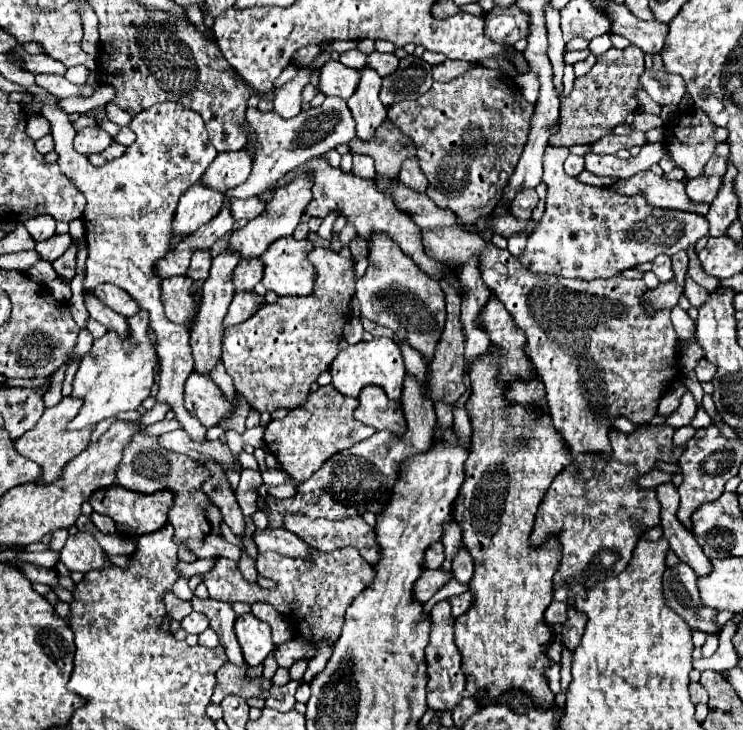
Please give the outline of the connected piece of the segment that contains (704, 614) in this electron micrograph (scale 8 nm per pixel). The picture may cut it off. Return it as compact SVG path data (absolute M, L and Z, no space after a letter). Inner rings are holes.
M686 564L666 568L664 572L664 596L666 604L678 612L692 630L700 630L706 636L718 636L720 628L716 626L716 610L702 606L698 592L698 578Z

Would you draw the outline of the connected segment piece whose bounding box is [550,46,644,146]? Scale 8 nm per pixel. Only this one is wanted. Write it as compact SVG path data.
M628 46L634 50L628 64L624 64L624 52L610 48L606 54L598 57L598 62L592 70L574 82L574 90L569 96L562 95L560 99L560 130L552 136L552 144L574 146L574 144L592 144L602 136L610 134L614 126L624 124L630 112L638 110L636 90L640 90L640 76L644 72L644 52L636 46Z

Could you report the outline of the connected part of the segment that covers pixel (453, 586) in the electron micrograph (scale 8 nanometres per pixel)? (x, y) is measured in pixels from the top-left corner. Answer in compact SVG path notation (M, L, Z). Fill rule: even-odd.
M450 580L432 600L428 600L426 604L424 604L424 612L428 612L436 602L440 602L440 600L446 600L446 598L450 598L450 596L454 596L454 594L462 594L462 592L468 592L470 588L468 588L468 584L460 584L458 580Z

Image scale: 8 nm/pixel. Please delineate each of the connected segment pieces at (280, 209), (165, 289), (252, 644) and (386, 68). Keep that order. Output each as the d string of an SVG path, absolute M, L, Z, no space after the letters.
M300 172L292 178L292 182L280 186L274 190L274 196L272 200L266 204L266 212L254 220L250 220L244 228L232 232L232 238L230 238L230 248L232 250L238 250L242 254L242 258L252 258L252 256L260 256L268 250L268 246L282 238L282 236L292 236L306 206L310 204L312 200L312 174L310 172Z
M172 276L162 280L160 296L166 310L166 318L176 324L186 324L188 316L194 314L198 306L198 296L190 294L190 280L186 276Z
M242 614L242 616L238 616L234 630L236 630L236 638L242 646L246 664L260 666L274 648L274 642L270 636L270 626L262 620L258 620L254 614Z
M372 52L368 56L368 66L374 68L382 78L390 76L392 72L396 72L400 60L396 54L380 54L380 52Z

